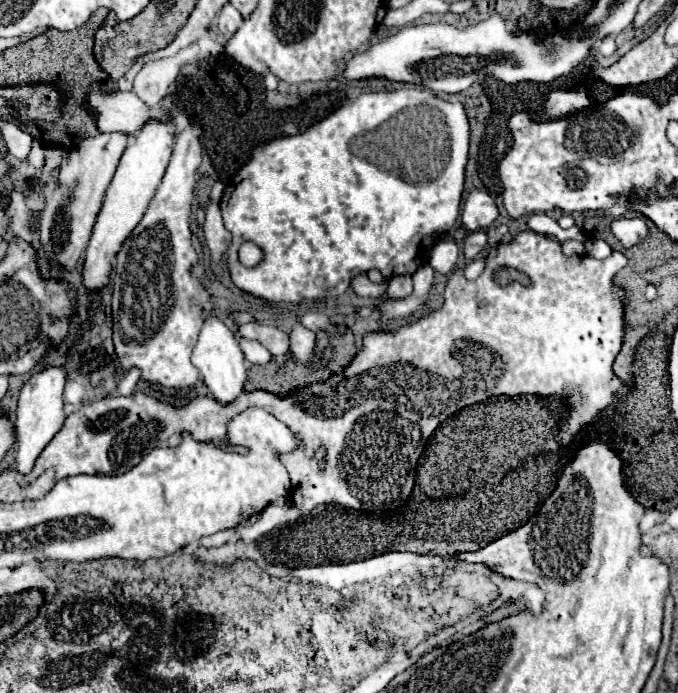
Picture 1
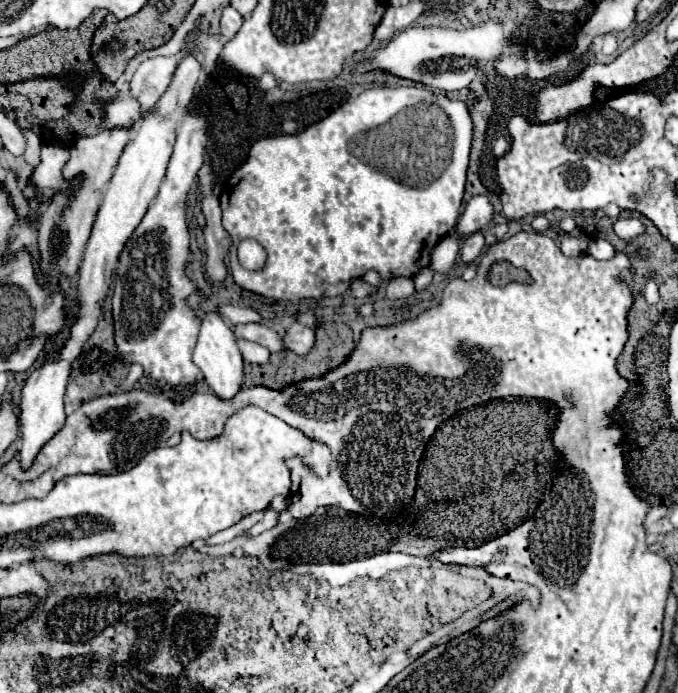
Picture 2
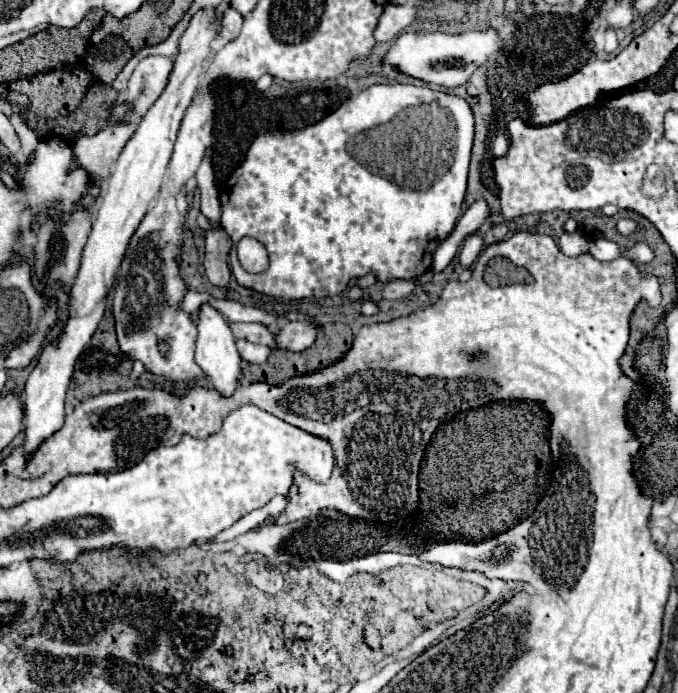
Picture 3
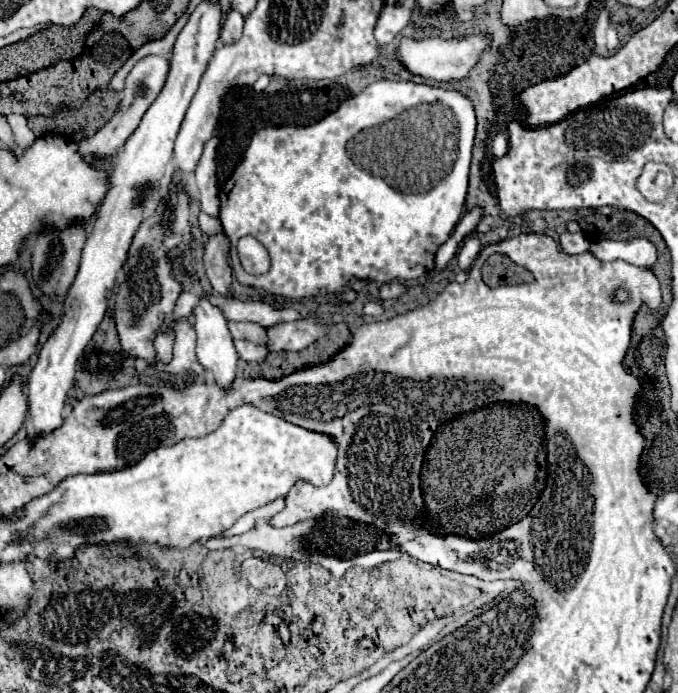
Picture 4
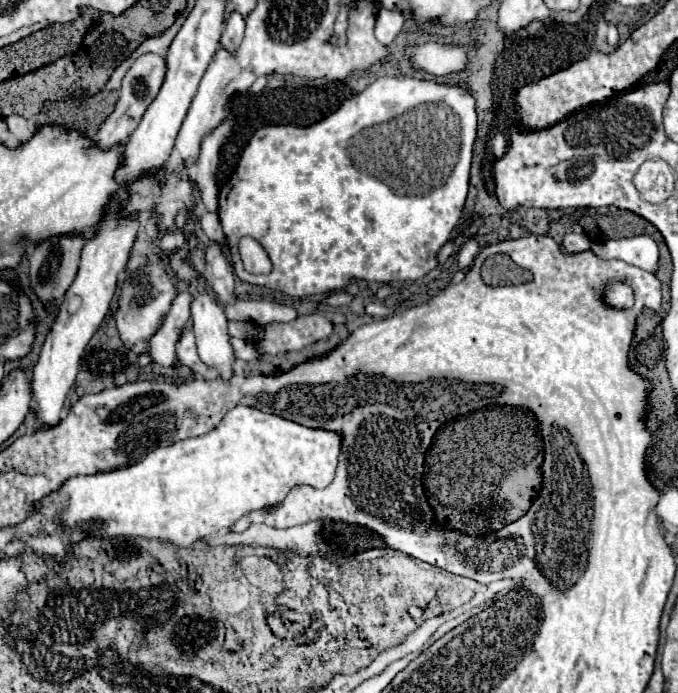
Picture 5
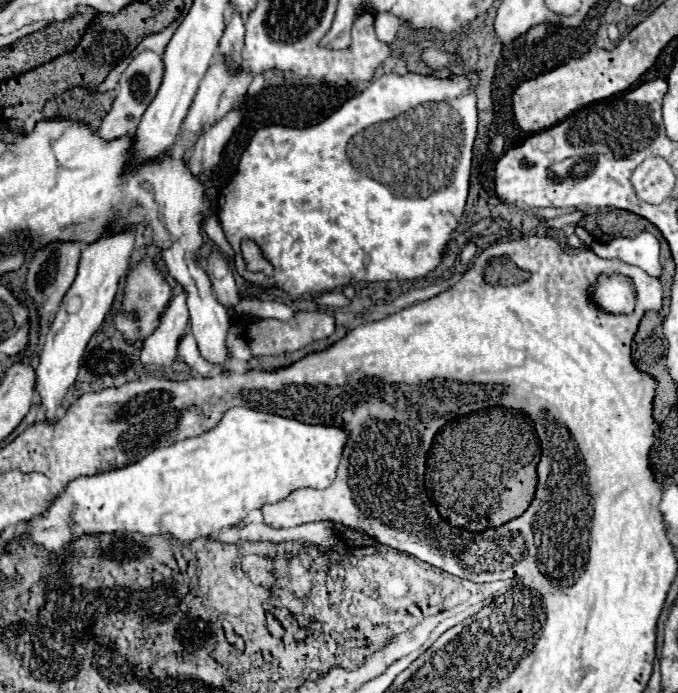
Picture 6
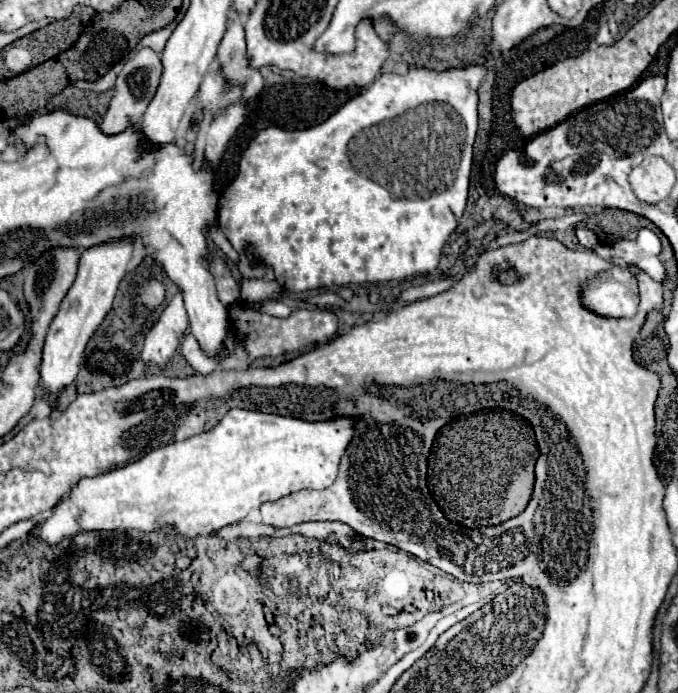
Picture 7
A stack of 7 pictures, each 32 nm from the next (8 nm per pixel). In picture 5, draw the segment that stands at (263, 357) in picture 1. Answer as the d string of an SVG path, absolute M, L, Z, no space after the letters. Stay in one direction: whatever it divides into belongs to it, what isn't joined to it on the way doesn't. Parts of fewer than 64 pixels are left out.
M232 338L232 346L234 346L234 352L236 352L236 356L240 360L250 362L250 360L258 360L262 356L262 352L252 342L248 342L248 340L236 340L236 338Z

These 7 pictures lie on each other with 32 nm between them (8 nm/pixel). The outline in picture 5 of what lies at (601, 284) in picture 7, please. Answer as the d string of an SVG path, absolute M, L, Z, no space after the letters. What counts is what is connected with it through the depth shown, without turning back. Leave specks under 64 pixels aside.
M612 282L612 284L608 284L606 290L604 290L604 298L614 308L630 308L632 300L634 300L632 290L624 282Z

